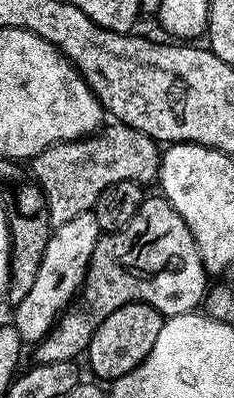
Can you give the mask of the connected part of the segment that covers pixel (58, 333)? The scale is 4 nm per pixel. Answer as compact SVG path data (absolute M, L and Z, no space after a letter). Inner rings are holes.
M145 197L138 213L115 233L101 234L94 245L94 253L88 262L88 271L84 274L84 285L80 288L75 299L60 312L55 327L39 343L35 344L34 357L36 363L49 363L50 361L76 361L87 352L90 337L114 309L127 303L145 303L158 309L165 317L173 315L186 315L197 310L196 307L205 302L206 292L210 287L210 276L204 269L204 262L198 253L198 245L182 217L163 197Z

